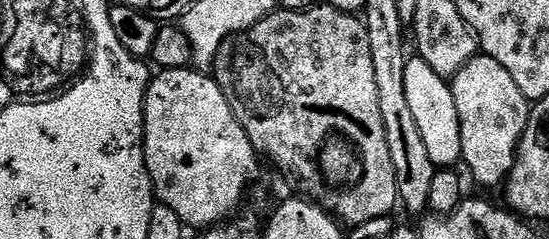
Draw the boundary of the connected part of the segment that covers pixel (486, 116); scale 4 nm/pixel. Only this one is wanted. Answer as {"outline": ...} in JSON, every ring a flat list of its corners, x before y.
{"outline":[[479,52,475,58,468,60,460,72,450,82,452,100,456,104,456,116,460,124,460,136,462,137,462,157,461,161,466,162,470,169,470,174,482,186,501,187,509,178,514,161,518,159,518,145,524,136,524,128,530,119,532,103,526,99,524,92,520,92,516,80,496,60,492,60,488,55]]}

